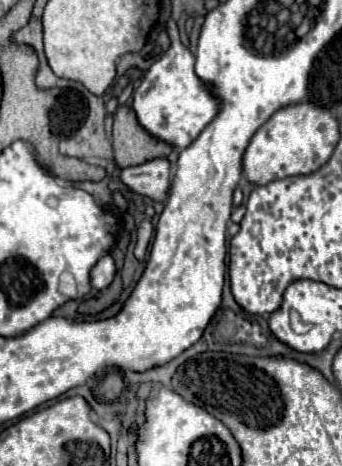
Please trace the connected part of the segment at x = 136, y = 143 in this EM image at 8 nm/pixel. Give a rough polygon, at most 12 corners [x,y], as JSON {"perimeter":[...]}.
{"perimeter":[[131,107],[113,121],[121,169],[167,157],[173,145],[149,135]]}

